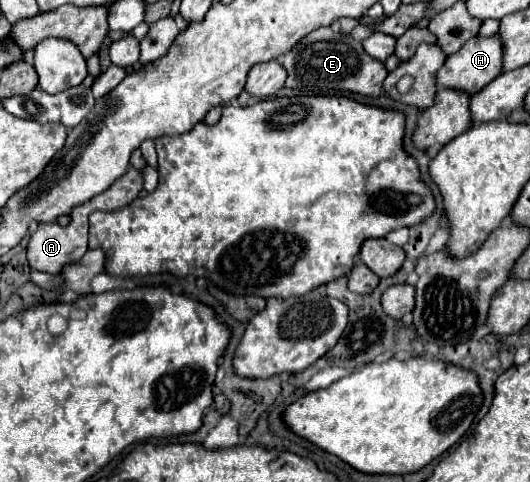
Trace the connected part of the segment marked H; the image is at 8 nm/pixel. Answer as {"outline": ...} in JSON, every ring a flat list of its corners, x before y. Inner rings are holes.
{"outline":[[475,36,467,44,463,44,463,48,459,52,451,54,445,60,445,64,437,72,437,86,451,88,451,90,473,96,501,74,501,60,503,60,503,44,501,44,499,36,491,36,491,38]]}

